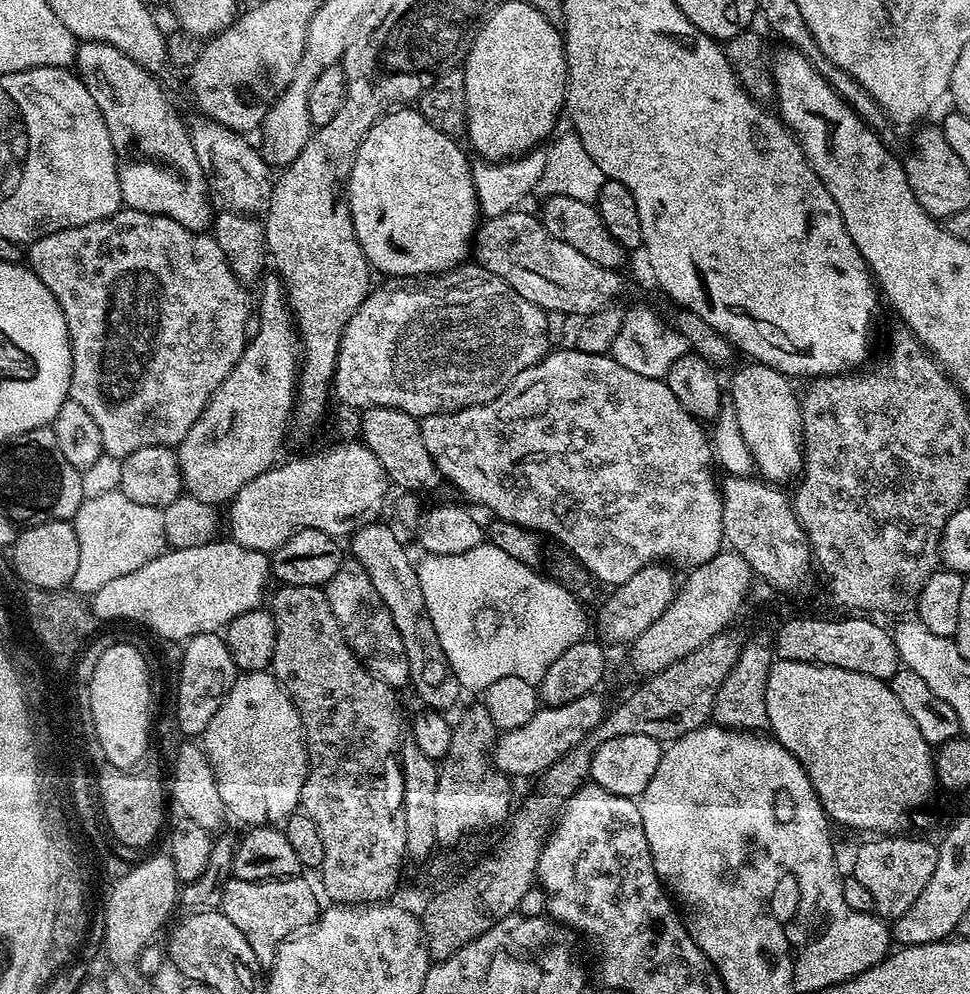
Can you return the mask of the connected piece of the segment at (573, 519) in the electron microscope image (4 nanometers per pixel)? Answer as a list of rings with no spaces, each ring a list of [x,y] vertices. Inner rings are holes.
[[[568,346],[565,352],[549,351],[543,360],[522,370],[522,374],[518,374],[518,378],[514,378],[514,382],[510,382],[510,386],[506,386],[506,390],[502,390],[502,394],[498,394],[498,398],[494,398],[489,404],[470,406],[463,408],[461,412],[426,416],[419,423],[425,448],[429,450],[430,458],[436,463],[437,470],[445,481],[449,480],[466,499],[489,508],[495,519],[514,522],[545,537],[553,536],[558,543],[568,547],[565,549],[575,556],[582,567],[592,573],[601,585],[622,584],[627,579],[634,578],[638,570],[653,562],[695,566],[702,562],[710,562],[714,554],[722,551],[722,545],[725,543],[722,530],[724,500],[720,497],[718,476],[712,473],[714,457],[705,425],[695,420],[680,405],[678,398],[674,398],[670,386],[663,379],[642,378],[642,374],[634,374],[634,370],[618,366],[618,362],[611,354],[607,356],[586,354],[577,352],[572,346]]]

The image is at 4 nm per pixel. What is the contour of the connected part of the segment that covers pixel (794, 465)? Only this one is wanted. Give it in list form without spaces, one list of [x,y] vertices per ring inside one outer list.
[[[744,362],[732,376],[734,414],[738,414],[738,427],[750,454],[755,471],[763,479],[777,485],[783,480],[795,481],[804,466],[804,431],[800,413],[801,397],[792,389],[793,381],[784,373],[765,364]]]

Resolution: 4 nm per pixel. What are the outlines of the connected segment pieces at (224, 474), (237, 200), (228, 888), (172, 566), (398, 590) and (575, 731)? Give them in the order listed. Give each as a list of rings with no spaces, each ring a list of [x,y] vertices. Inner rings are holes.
[[[268,274],[259,281],[260,288],[260,309],[258,315],[261,318],[261,326],[257,337],[249,339],[245,343],[242,354],[238,358],[238,362],[234,366],[234,370],[230,370],[230,374],[226,374],[226,378],[222,382],[222,386],[218,386],[218,390],[214,390],[214,394],[210,398],[210,402],[202,410],[202,414],[198,418],[198,422],[194,422],[194,426],[190,426],[190,430],[186,434],[186,438],[182,438],[182,442],[175,449],[178,466],[180,467],[180,476],[184,479],[183,491],[189,496],[193,496],[200,503],[211,506],[227,505],[231,502],[238,490],[242,490],[242,486],[246,486],[246,482],[250,482],[254,478],[258,478],[258,474],[262,474],[267,468],[273,467],[277,463],[276,455],[280,452],[280,447],[284,444],[284,435],[288,432],[288,420],[293,419],[294,405],[296,402],[296,378],[298,375],[298,361],[302,356],[302,349],[298,343],[298,333],[296,325],[292,318],[292,310],[288,307],[288,296],[284,293],[284,282],[275,274]]]
[[[199,114],[193,115],[193,119],[188,122],[189,136],[191,145],[194,146],[194,154],[198,164],[202,167],[204,177],[207,179],[209,189],[225,203],[227,209],[235,212],[242,212],[245,215],[255,215],[265,211],[268,206],[269,196],[272,193],[274,183],[271,167],[265,162],[259,149],[254,145],[248,144],[241,133],[236,133],[214,122],[208,116]]]
[[[229,878],[224,883],[220,908],[224,916],[230,918],[238,930],[242,930],[246,942],[250,942],[250,950],[254,950],[261,966],[271,966],[276,951],[285,940],[316,923],[322,904],[316,901],[315,890],[304,878],[258,882]]]
[[[213,538],[204,545],[192,549],[165,550],[160,556],[146,562],[140,569],[130,574],[122,574],[90,596],[90,607],[97,621],[133,620],[145,624],[152,632],[157,632],[165,641],[184,642],[190,636],[220,632],[238,614],[261,607],[264,587],[270,581],[270,560],[258,550],[243,548],[230,538]]]
[[[377,520],[352,533],[351,559],[358,561],[366,570],[370,582],[374,582],[374,590],[378,590],[382,602],[386,602],[386,610],[390,610],[394,626],[398,626],[398,638],[402,638],[408,663],[408,684],[424,703],[421,705],[428,710],[449,710],[462,695],[460,683],[446,658],[446,650],[442,650],[442,642],[438,642],[438,630],[434,630],[434,622],[424,610],[426,598],[422,594],[420,573],[414,560],[412,564],[395,532],[382,523]]]
[[[600,694],[583,696],[574,702],[566,702],[566,706],[541,707],[534,714],[534,718],[530,718],[530,722],[526,722],[524,726],[518,726],[518,730],[500,732],[497,735],[490,759],[497,770],[509,778],[539,777],[551,764],[558,762],[562,754],[578,746],[578,742],[582,742],[584,736],[602,722],[605,713],[606,706]]]

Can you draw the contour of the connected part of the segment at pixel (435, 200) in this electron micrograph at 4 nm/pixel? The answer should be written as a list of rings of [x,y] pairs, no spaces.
[[[401,106],[381,116],[358,146],[346,195],[356,237],[375,271],[377,268],[388,276],[423,278],[450,272],[465,263],[464,255],[469,255],[478,227],[478,205],[469,153],[456,144],[453,137],[434,130],[415,107]]]

